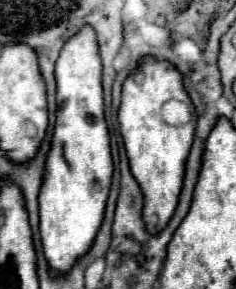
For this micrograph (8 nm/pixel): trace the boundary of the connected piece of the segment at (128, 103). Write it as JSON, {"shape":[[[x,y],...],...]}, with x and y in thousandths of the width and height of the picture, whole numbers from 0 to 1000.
{"shape":[[[610,201],[585,249],[551,256],[517,298],[517,360],[500,381],[508,464],[525,478],[551,595],[610,671],[602,761],[619,775],[627,810],[644,817],[703,789],[712,761],[729,754],[746,727],[754,678],[780,630],[780,574],[788,574],[788,547],[797,547],[814,478],[822,478],[822,443],[831,443],[831,415],[805,415],[780,436],[720,436],[686,415],[678,374],[703,346],[729,346],[729,339],[814,367],[771,291],[771,256],[712,215]]]}

